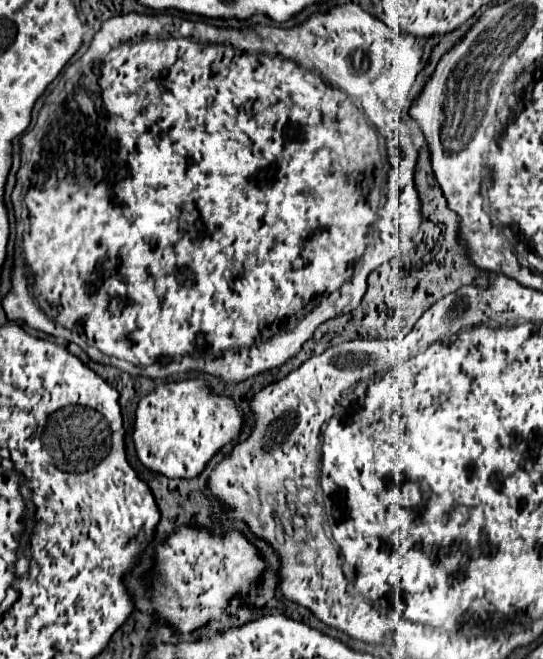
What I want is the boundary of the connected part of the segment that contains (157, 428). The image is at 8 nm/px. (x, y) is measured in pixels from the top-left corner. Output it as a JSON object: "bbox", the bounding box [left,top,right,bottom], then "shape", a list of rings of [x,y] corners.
{"bbox":[134,379,244,479],"shape":[[[184,379],[158,385],[140,399],[134,423],[134,449],[144,467],[168,479],[198,477],[208,461],[242,433],[244,413],[236,401],[216,395],[200,379]]]}

